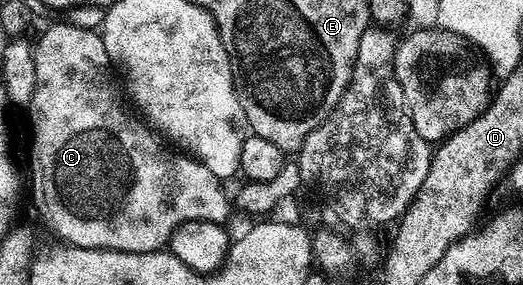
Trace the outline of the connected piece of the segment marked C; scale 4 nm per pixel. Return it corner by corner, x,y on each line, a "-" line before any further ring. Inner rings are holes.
60,20
54,24
54,26
49,26
45,31
41,34
41,39
38,40
37,44
32,47
32,54
35,66
35,84
34,84
34,92
32,96
30,96
30,100
27,105
27,112
29,112
29,122
33,125
33,206
35,209
41,213
41,218
46,222
47,225
50,226
51,229
54,230
55,233
58,234
62,239
60,240
62,243
78,246
79,248
95,248
96,250
118,250
119,252
135,252
136,254
146,254
147,252
151,252
152,250
162,249
168,243
170,235
173,234
173,230
179,226
182,226
185,222
219,222
222,224
228,223
229,218
229,206
231,210
231,198
225,195
225,190
223,187
222,179
216,178
212,172
200,162
200,160
184,153
178,152
176,149
170,148
130,107
127,105
126,99
123,97
122,91
119,89
117,91
117,86
113,83
113,74
114,71
111,69
111,63
109,61
109,57
107,56
107,52
105,51
105,45
103,44
103,40
101,39
100,33
96,29
88,30
87,28
79,28
75,27
75,25
67,22
66,20

